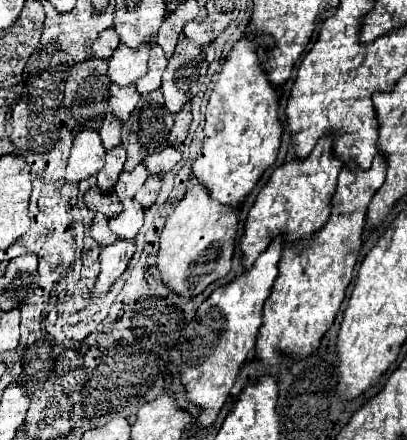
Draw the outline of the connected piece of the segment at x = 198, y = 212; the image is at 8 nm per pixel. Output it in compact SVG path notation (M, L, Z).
M192 186L170 214L160 236L156 268L160 270L164 286L182 298L194 298L212 282L224 278L230 272L236 230L238 210L216 204L216 200L208 198L204 188Z

